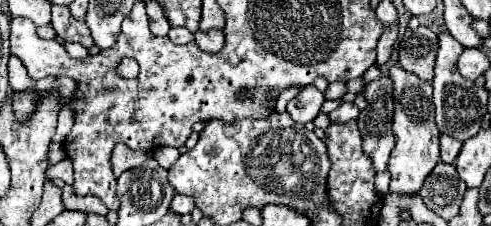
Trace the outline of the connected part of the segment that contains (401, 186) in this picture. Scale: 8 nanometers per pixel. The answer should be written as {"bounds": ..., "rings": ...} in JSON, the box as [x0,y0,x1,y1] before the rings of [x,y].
{"bounds":[389,66,441,196],"rings":[[[391,66],[389,76],[395,82],[393,130],[397,136],[397,144],[389,158],[389,172],[391,172],[389,192],[397,194],[397,196],[415,196],[415,194],[419,194],[425,178],[431,174],[431,170],[439,162],[439,136],[441,134],[435,126],[433,88],[429,82],[417,80],[411,72],[405,72],[399,66]]]}

